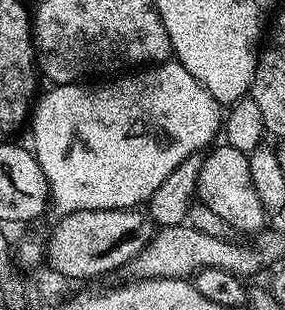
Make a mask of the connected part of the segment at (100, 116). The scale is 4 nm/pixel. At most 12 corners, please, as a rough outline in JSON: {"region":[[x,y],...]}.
{"region":[[177,60],[49,87],[32,153],[59,215],[128,210],[219,137]]}

